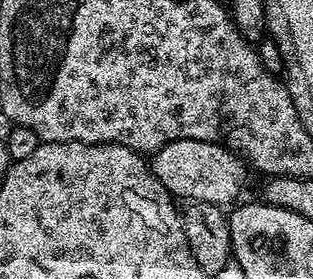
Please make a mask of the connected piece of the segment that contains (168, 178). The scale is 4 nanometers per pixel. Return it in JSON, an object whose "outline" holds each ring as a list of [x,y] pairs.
{"outline":[[[173,140],[153,153],[148,163],[160,186],[164,186],[171,197],[183,202],[200,201],[219,206],[233,205],[239,199],[237,196],[246,184],[248,173],[246,161],[237,152],[231,152],[222,144],[210,144],[207,140]]]}

